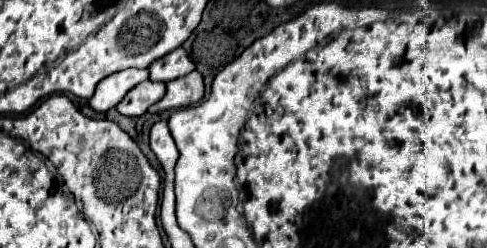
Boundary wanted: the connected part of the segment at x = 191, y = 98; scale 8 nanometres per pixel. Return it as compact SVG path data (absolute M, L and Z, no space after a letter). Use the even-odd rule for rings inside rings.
M198 71L188 73L176 81L168 81L166 87L168 87L166 95L148 109L150 113L190 107L190 105L196 105L198 101L202 101L202 97L204 97L204 79Z

